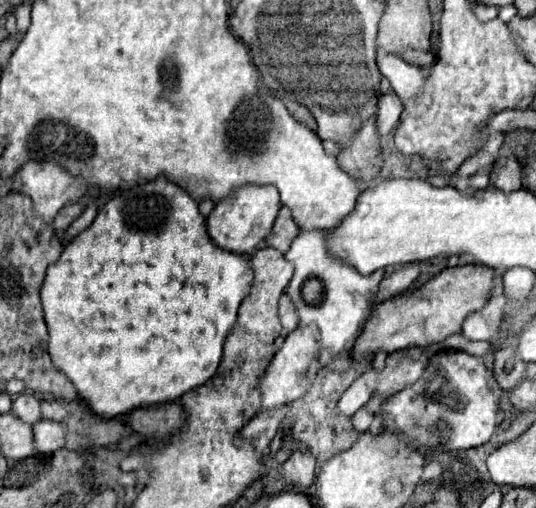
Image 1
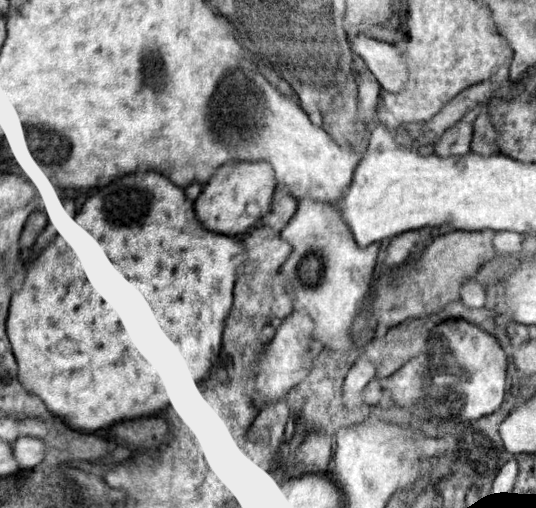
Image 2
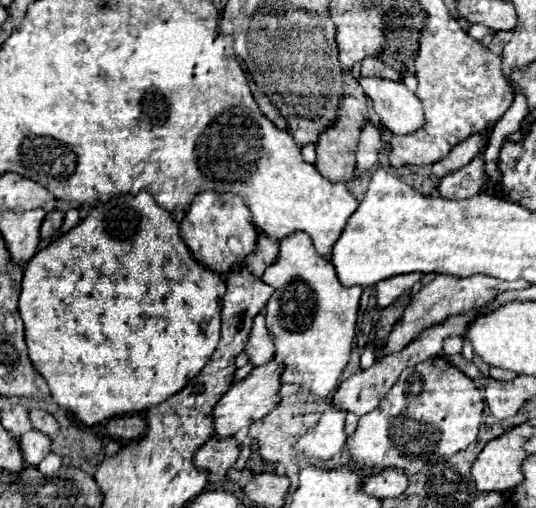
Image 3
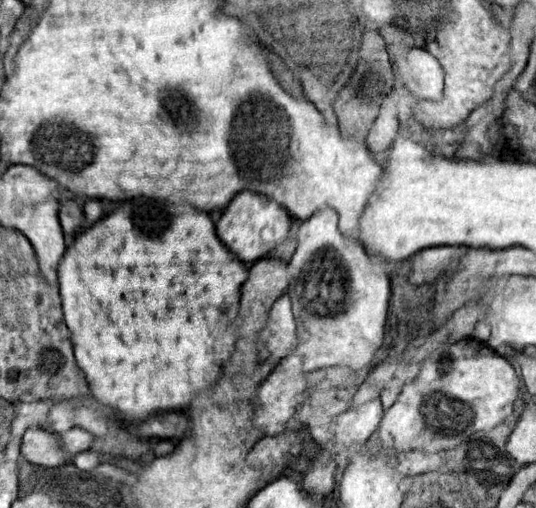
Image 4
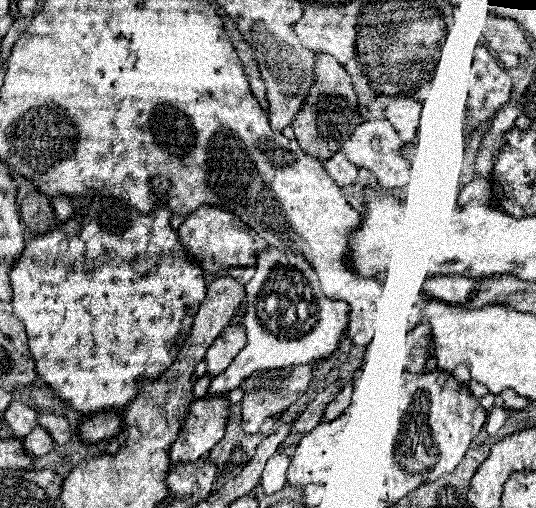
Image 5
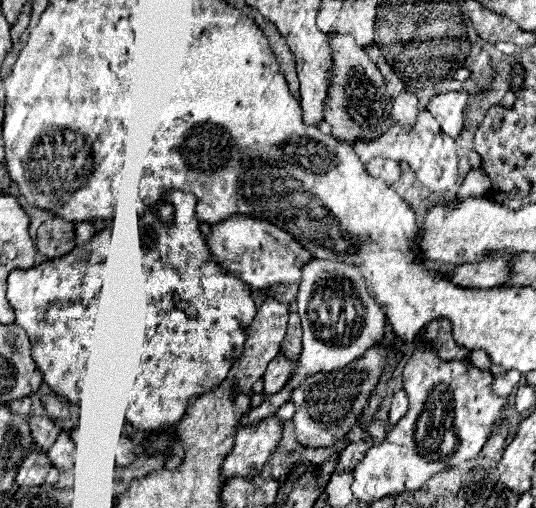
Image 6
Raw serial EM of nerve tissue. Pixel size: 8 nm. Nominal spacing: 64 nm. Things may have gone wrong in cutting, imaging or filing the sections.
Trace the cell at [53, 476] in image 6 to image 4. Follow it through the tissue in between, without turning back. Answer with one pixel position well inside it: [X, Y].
[39, 447]

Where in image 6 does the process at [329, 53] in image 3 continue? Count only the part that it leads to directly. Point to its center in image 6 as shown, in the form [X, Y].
[293, 9]

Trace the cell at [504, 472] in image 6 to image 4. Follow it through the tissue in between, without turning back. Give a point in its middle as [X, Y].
[529, 445]

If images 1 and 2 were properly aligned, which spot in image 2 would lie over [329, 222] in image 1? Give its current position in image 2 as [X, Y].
[329, 195]

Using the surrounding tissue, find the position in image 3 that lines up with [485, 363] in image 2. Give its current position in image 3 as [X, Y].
[460, 402]

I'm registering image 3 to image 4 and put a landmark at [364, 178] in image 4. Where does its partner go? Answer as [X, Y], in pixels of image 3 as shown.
[343, 211]

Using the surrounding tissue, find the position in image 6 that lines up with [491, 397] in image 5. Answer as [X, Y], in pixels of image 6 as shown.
[516, 378]

